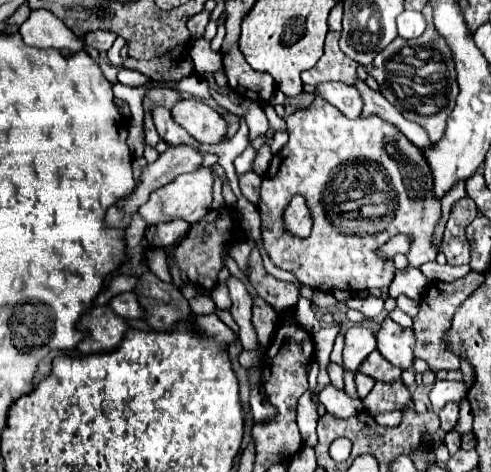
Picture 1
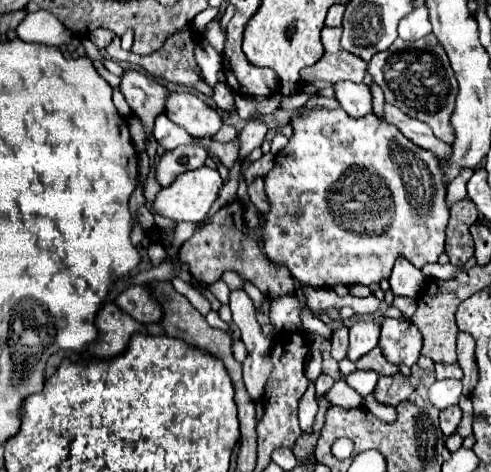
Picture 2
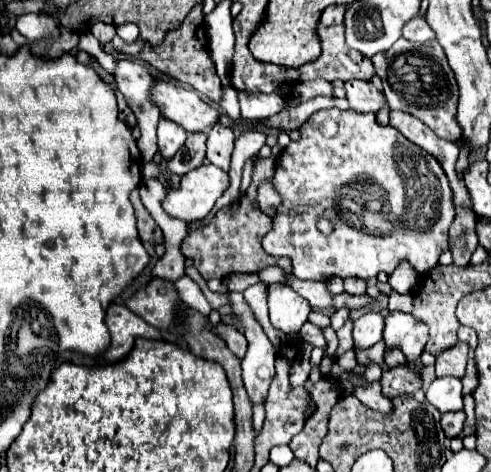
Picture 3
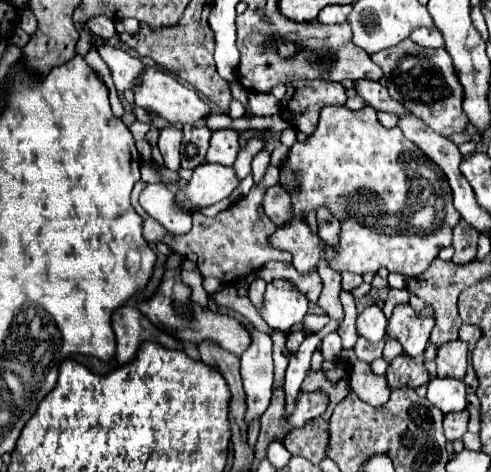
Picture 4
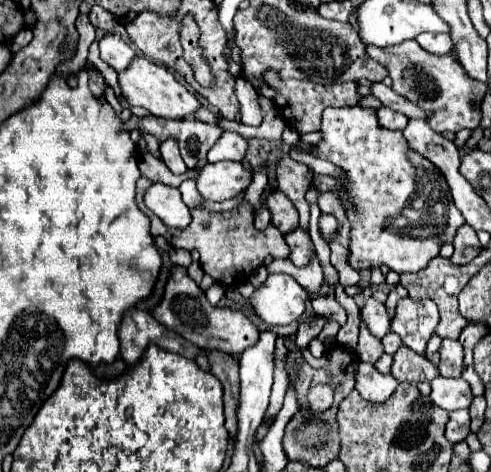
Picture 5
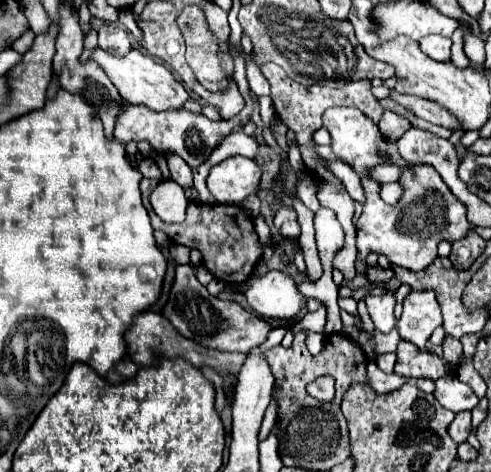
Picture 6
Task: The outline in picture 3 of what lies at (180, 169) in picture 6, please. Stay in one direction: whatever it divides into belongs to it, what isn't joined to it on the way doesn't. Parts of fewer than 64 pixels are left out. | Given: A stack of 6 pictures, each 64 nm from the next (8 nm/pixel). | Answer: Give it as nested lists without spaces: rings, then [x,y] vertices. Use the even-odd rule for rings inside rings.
[[[166,118],[160,120],[160,124],[158,124],[158,148],[160,148],[160,154],[164,160],[172,160],[172,156],[180,150],[184,140],[186,140],[184,128],[168,122]]]

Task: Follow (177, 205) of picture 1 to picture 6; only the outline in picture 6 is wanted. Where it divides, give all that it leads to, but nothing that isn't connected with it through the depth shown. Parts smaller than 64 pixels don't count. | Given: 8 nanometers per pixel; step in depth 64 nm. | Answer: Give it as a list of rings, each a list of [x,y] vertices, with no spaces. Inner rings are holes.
[[[230,156],[212,166],[208,176],[208,190],[220,204],[240,204],[258,190],[262,168],[246,156]]]

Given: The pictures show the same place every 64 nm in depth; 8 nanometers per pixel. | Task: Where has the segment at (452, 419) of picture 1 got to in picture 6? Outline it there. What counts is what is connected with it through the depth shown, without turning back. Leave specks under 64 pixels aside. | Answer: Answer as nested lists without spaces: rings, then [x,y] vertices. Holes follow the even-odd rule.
[[[458,412],[454,422],[448,428],[448,434],[452,436],[454,442],[466,442],[468,436],[472,432],[472,424],[470,424],[470,412]]]

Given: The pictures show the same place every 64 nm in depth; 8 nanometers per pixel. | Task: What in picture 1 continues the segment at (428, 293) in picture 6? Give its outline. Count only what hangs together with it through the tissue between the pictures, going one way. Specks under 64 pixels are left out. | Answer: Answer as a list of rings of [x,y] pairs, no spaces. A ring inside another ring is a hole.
[[[386,318],[382,322],[382,328],[376,334],[378,338],[378,350],[380,354],[394,366],[406,370],[412,368],[414,362],[414,332],[412,328],[402,328],[392,318]]]

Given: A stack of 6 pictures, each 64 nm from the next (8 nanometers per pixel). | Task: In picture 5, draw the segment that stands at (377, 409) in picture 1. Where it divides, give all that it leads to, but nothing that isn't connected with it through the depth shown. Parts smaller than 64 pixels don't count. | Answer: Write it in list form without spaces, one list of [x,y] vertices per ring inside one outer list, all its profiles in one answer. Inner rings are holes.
[[[400,346],[394,354],[392,376],[398,382],[430,382],[440,376],[438,366],[430,362],[426,356],[412,352],[406,346]]]

